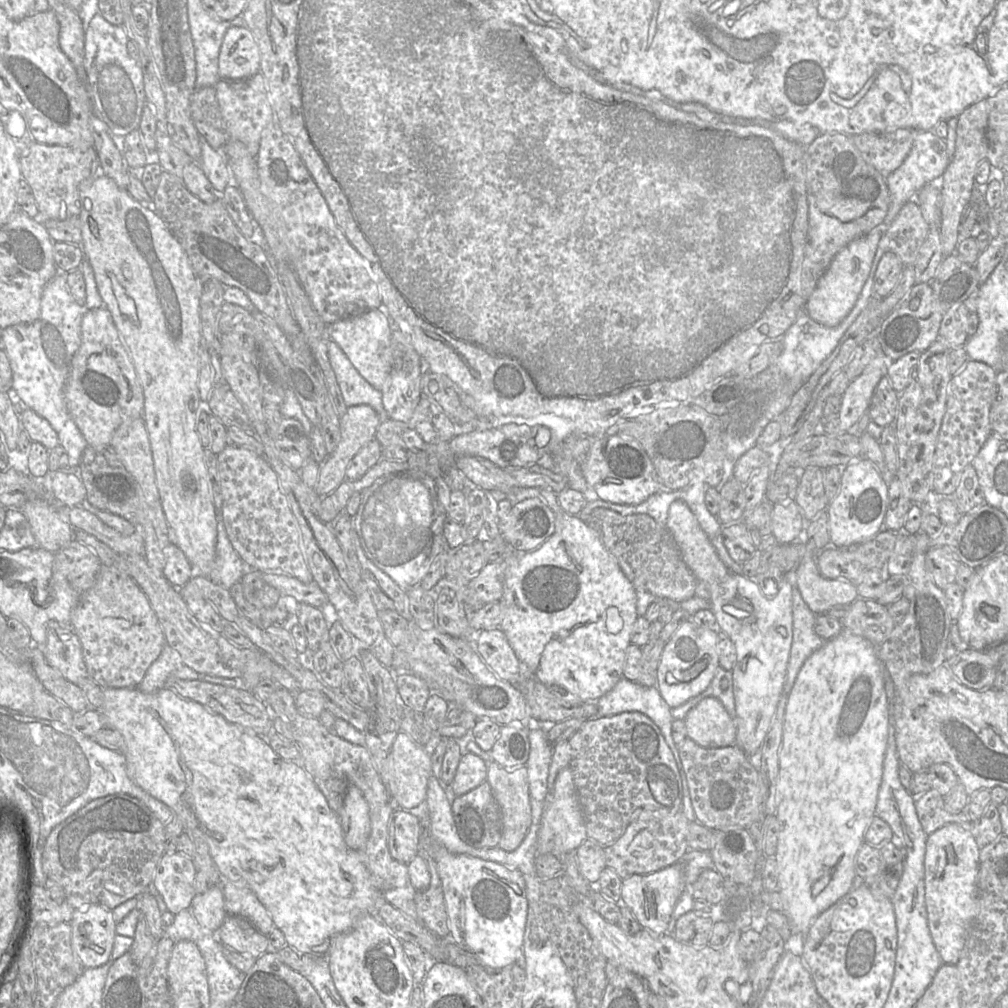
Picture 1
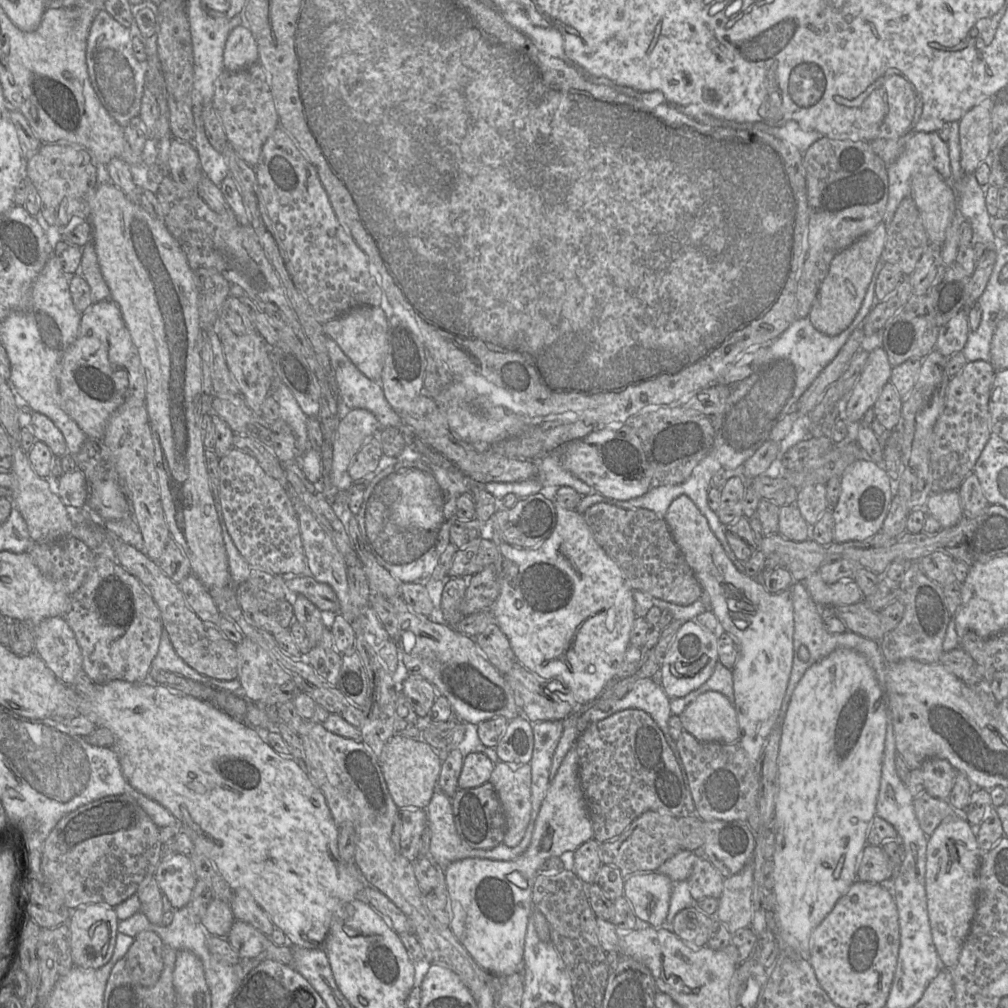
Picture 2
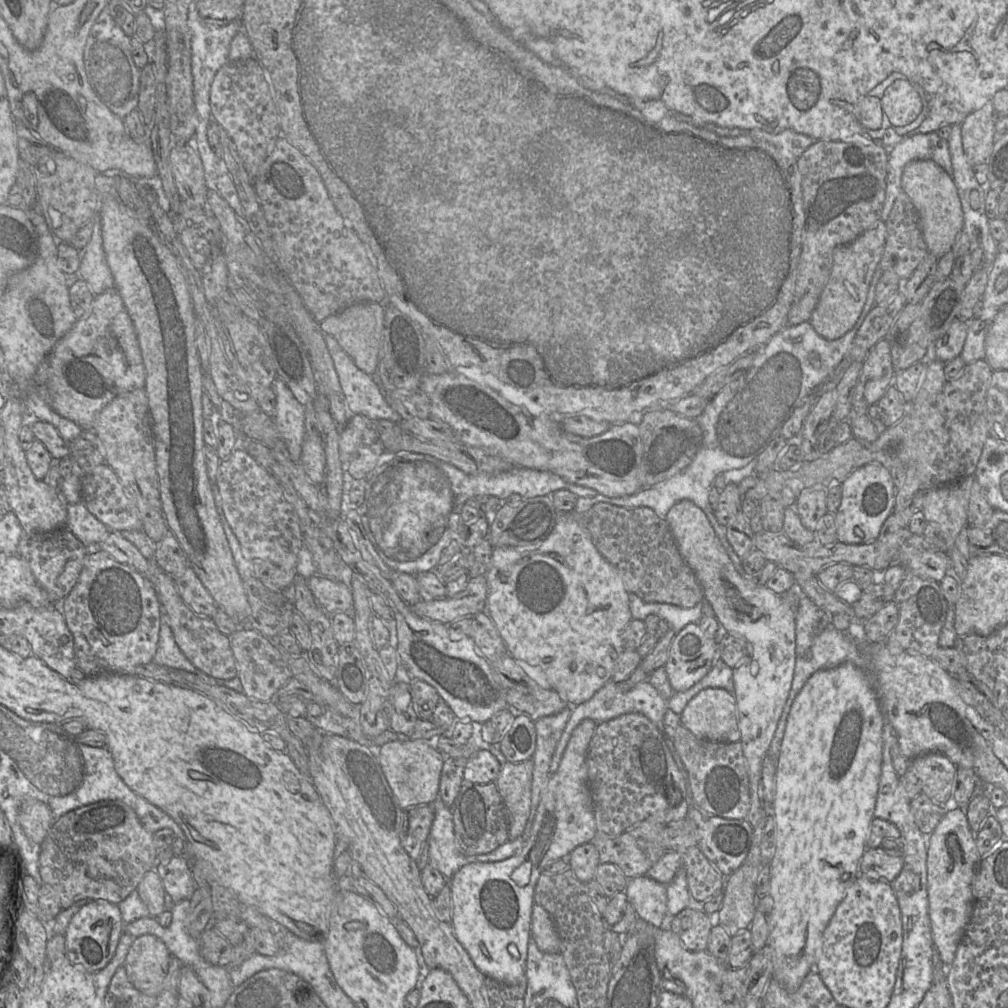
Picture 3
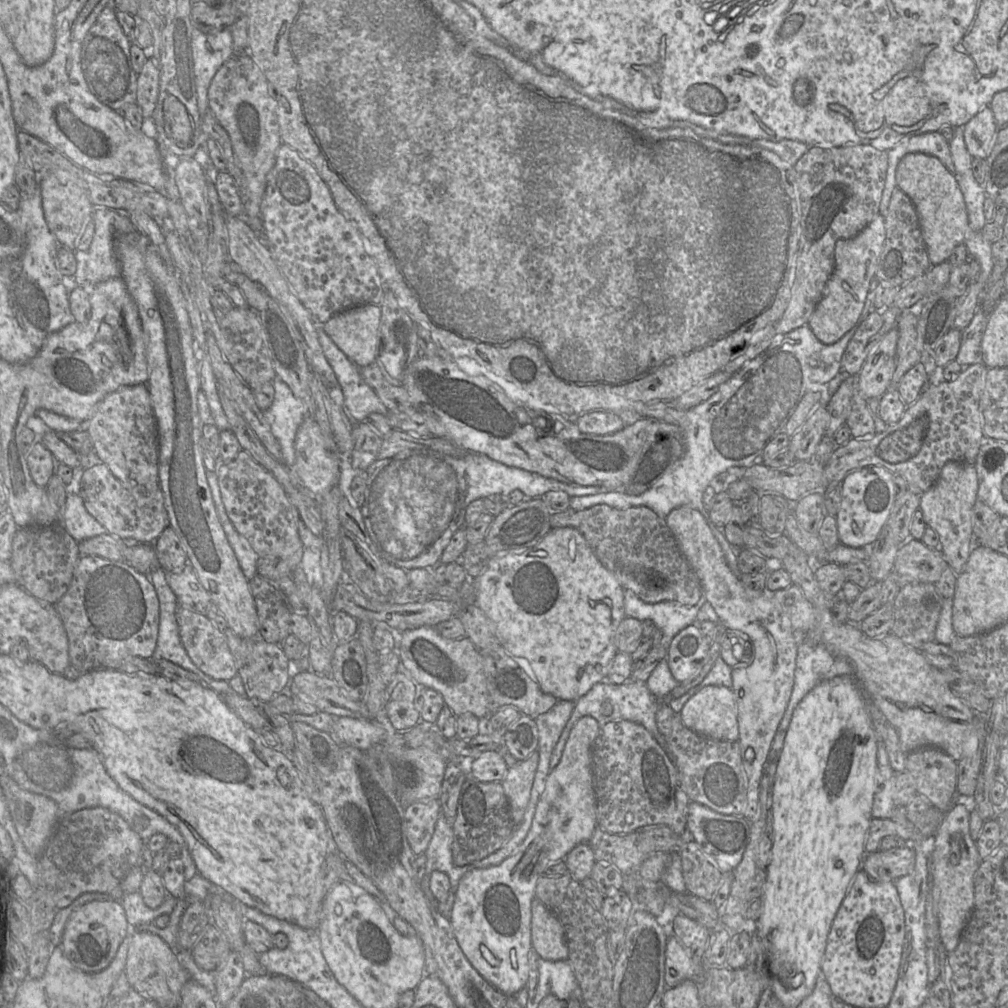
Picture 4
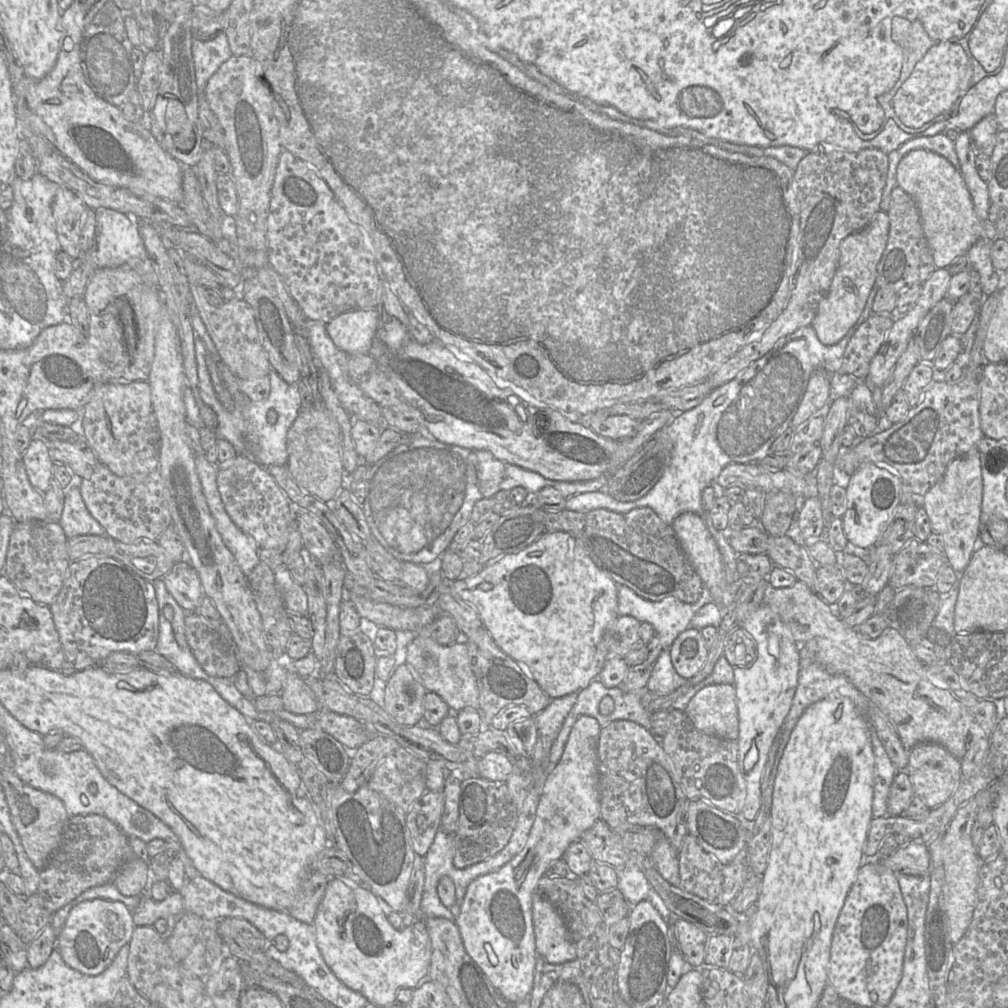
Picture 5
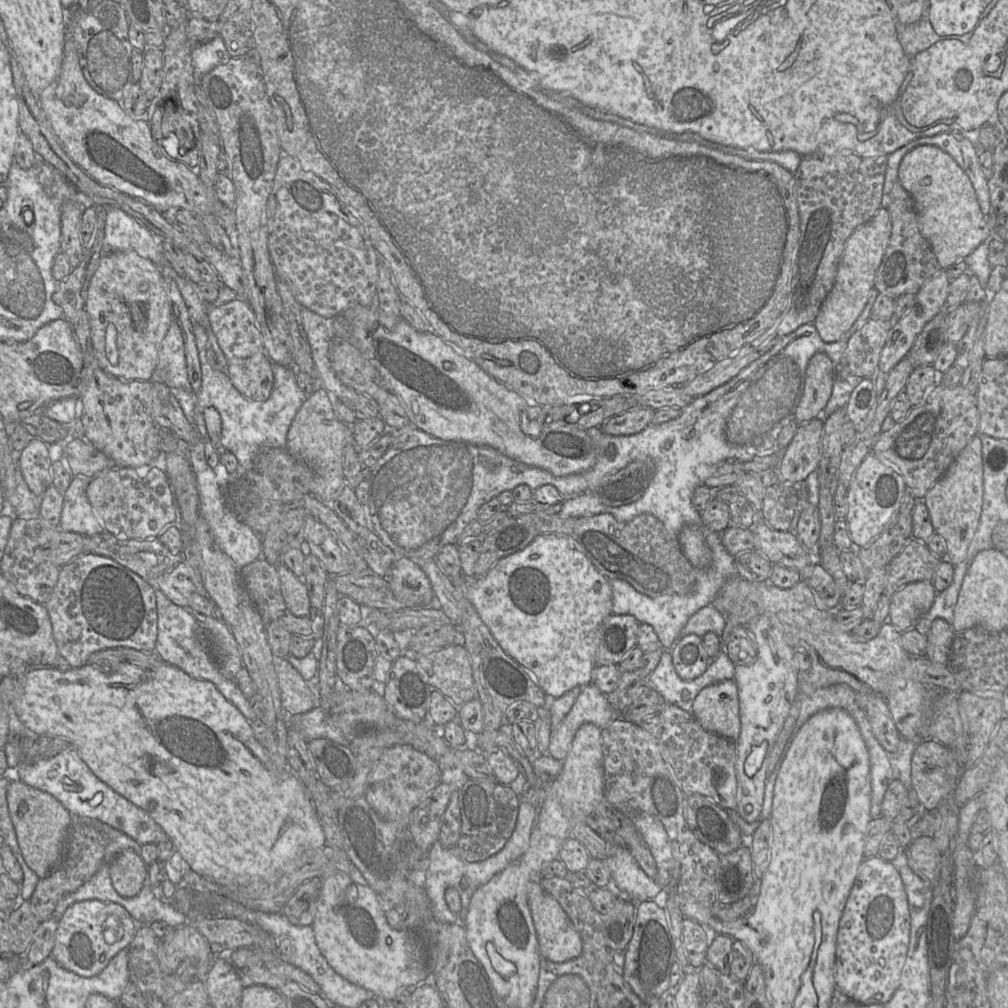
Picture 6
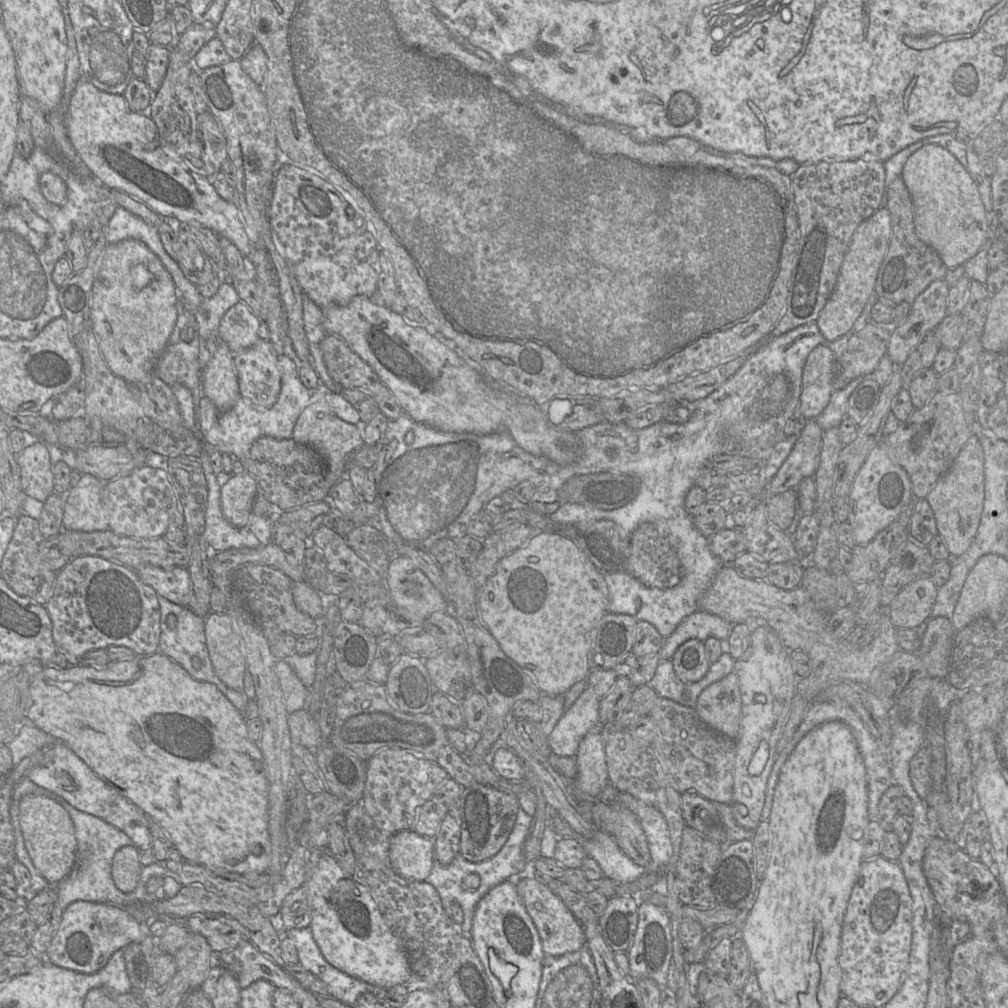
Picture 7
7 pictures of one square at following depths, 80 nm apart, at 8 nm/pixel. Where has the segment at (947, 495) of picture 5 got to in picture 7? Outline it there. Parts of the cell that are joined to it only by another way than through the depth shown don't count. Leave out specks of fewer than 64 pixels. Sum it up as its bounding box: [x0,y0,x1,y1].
[926,435,984,557]

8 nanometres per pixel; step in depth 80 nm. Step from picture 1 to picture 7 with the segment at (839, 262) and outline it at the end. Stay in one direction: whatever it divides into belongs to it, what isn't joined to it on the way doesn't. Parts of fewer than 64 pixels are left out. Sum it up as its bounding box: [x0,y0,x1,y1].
[816,206,890,341]

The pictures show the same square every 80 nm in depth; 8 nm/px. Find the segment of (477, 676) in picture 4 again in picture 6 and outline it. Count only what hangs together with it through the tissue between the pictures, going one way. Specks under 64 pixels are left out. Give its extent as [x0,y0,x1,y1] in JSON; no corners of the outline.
[413,644,477,707]

